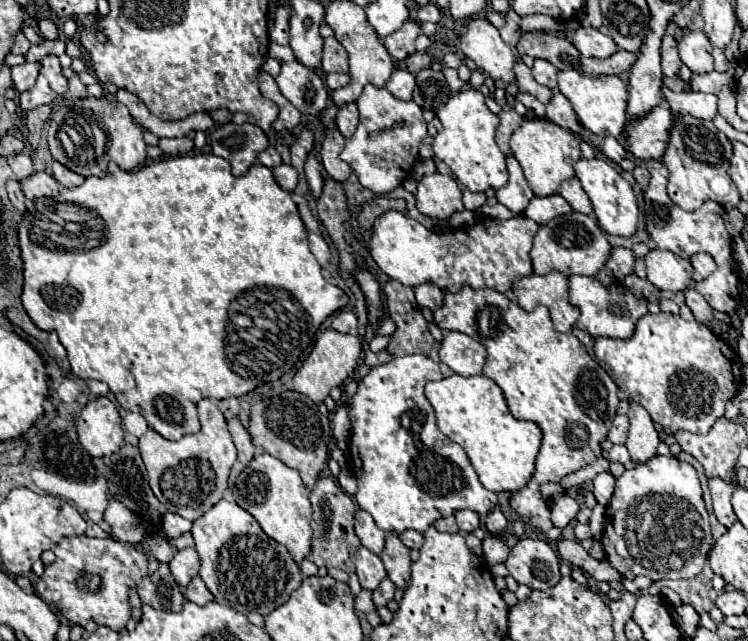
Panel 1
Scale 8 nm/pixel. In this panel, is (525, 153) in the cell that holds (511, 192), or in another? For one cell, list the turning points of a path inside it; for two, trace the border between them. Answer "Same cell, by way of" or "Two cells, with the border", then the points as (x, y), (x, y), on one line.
Two cells, with the border (511, 154), (514, 154), (518, 163), (520, 163), (528, 185), (535, 196)

